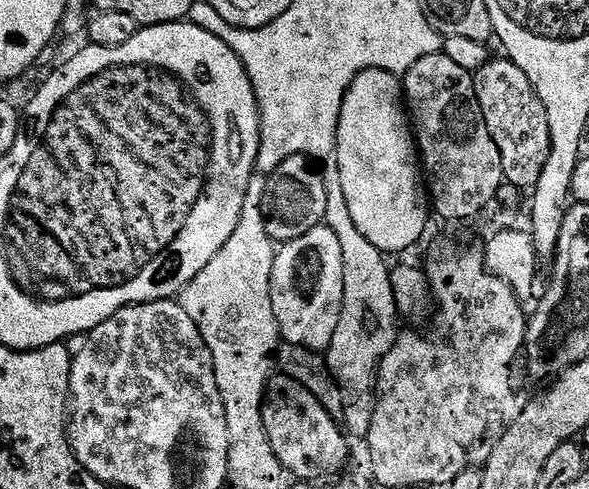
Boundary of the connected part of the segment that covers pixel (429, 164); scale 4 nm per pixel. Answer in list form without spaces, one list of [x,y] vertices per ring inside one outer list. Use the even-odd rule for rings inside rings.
[[[443,51],[434,55],[426,55],[422,59],[418,59],[418,63],[414,63],[414,67],[410,67],[407,73],[402,77],[402,88],[406,98],[406,108],[410,114],[414,136],[417,146],[420,150],[422,158],[422,168],[426,174],[426,188],[429,194],[434,195],[440,201],[444,201],[440,206],[435,206],[434,213],[440,217],[445,217],[448,221],[468,221],[471,217],[476,217],[488,204],[496,201],[496,192],[500,190],[500,186],[505,184],[504,168],[502,167],[502,155],[498,151],[498,143],[494,143],[494,139],[490,135],[490,127],[486,127],[486,119],[482,115],[482,107],[478,103],[478,95],[476,94],[476,78],[473,74],[467,73],[462,67],[458,67],[458,63],[452,62]]]

